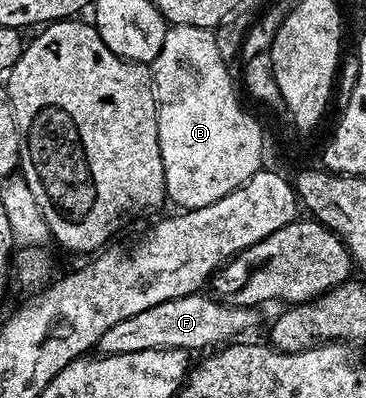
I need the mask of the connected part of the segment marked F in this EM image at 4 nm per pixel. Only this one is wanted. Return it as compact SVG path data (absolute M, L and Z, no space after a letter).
M197 292L188 297L156 303L156 307L148 307L148 311L140 311L140 315L124 319L116 323L116 327L108 327L108 331L104 331L98 340L97 352L102 355L128 355L132 351L149 349L209 350L233 342L237 333L253 327L256 314L253 308L230 308L213 296L202 296L201 292Z

